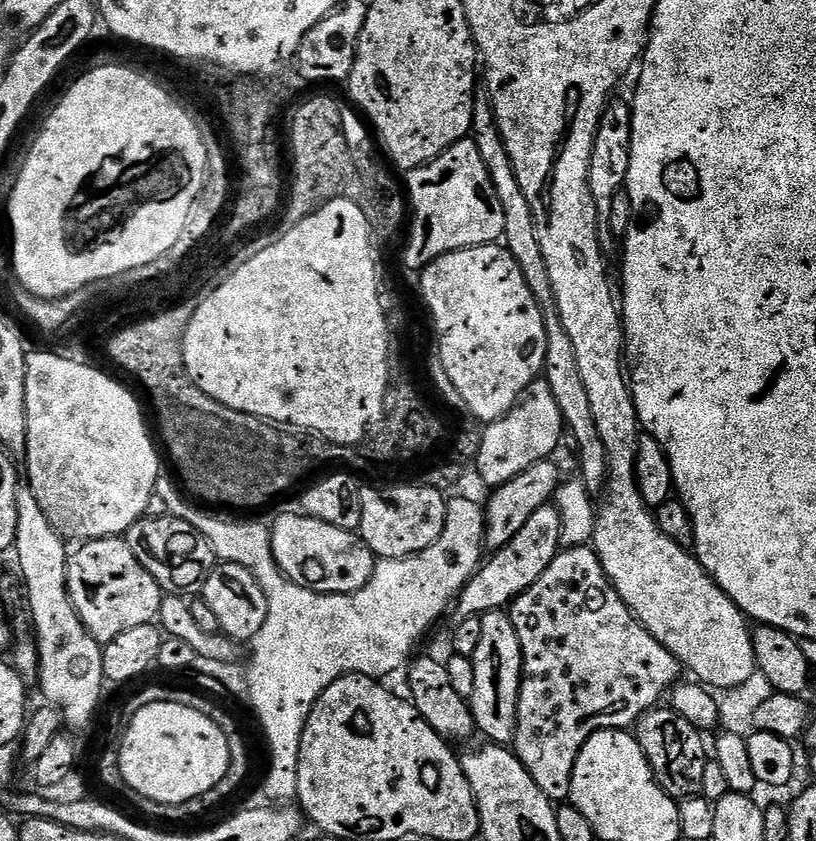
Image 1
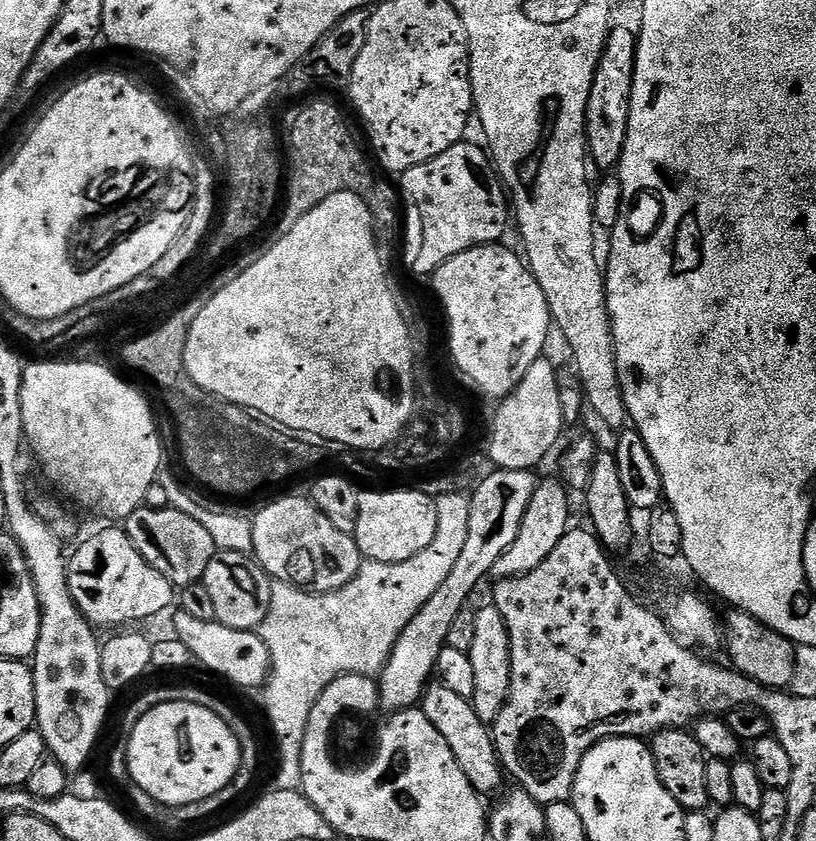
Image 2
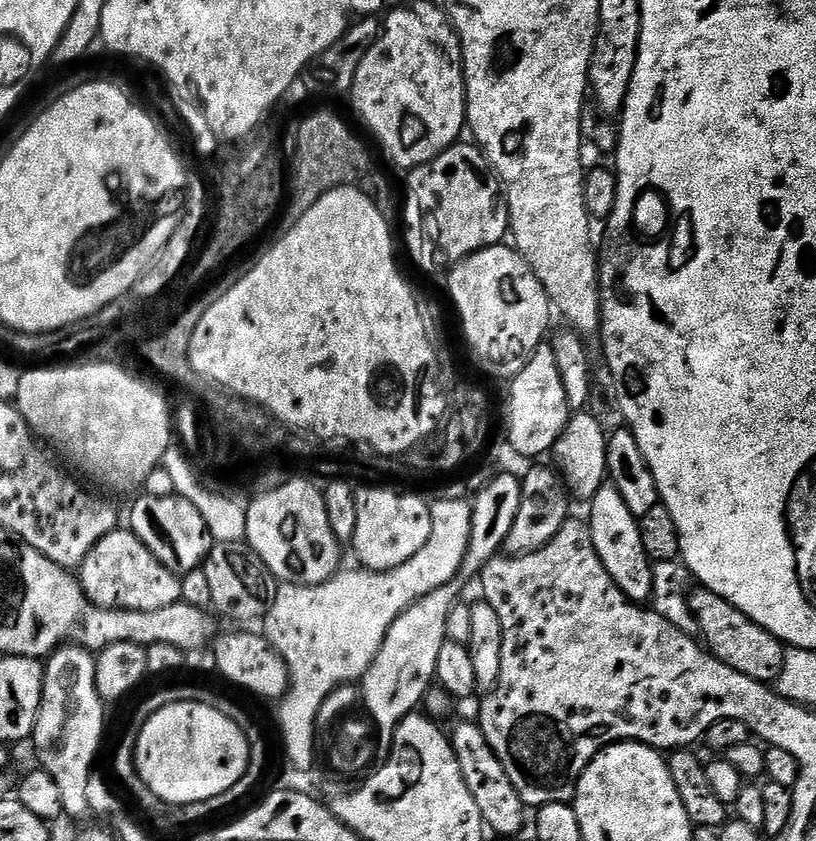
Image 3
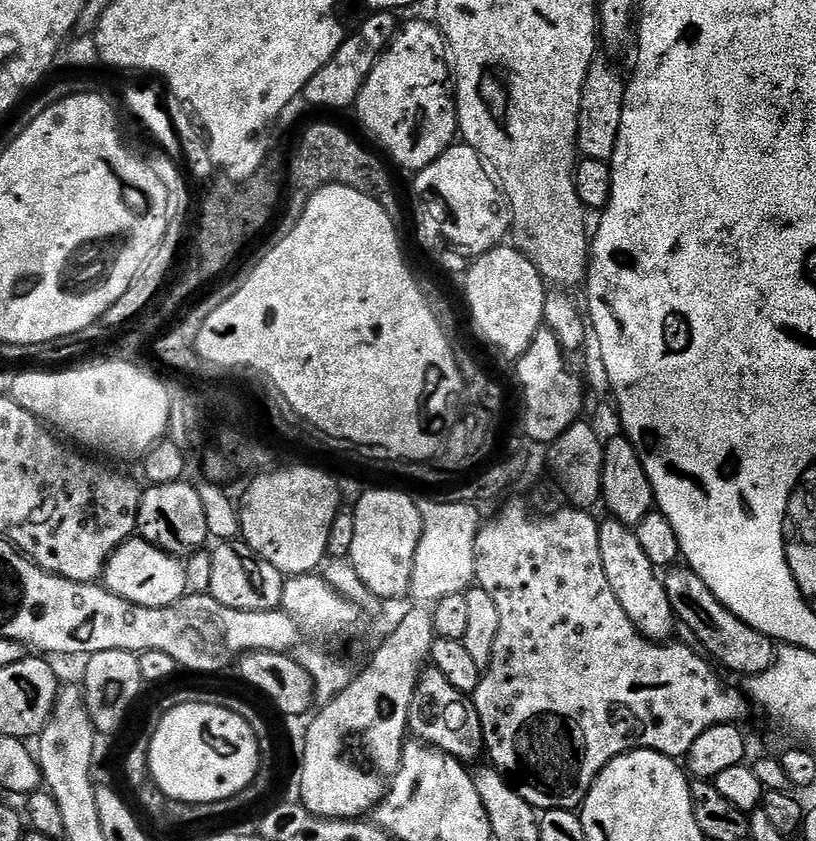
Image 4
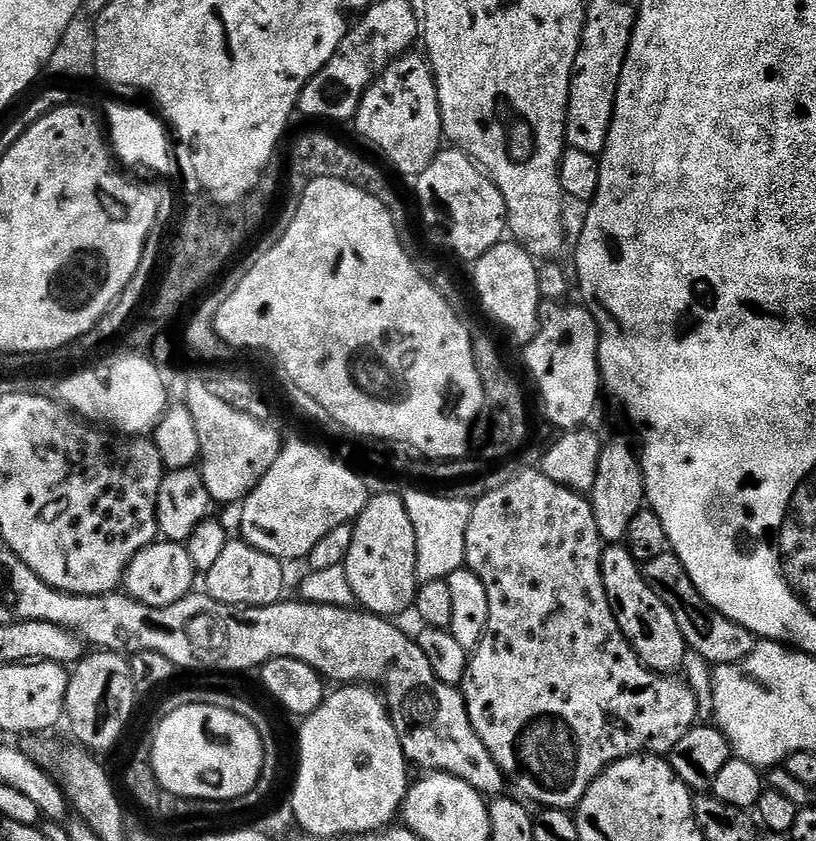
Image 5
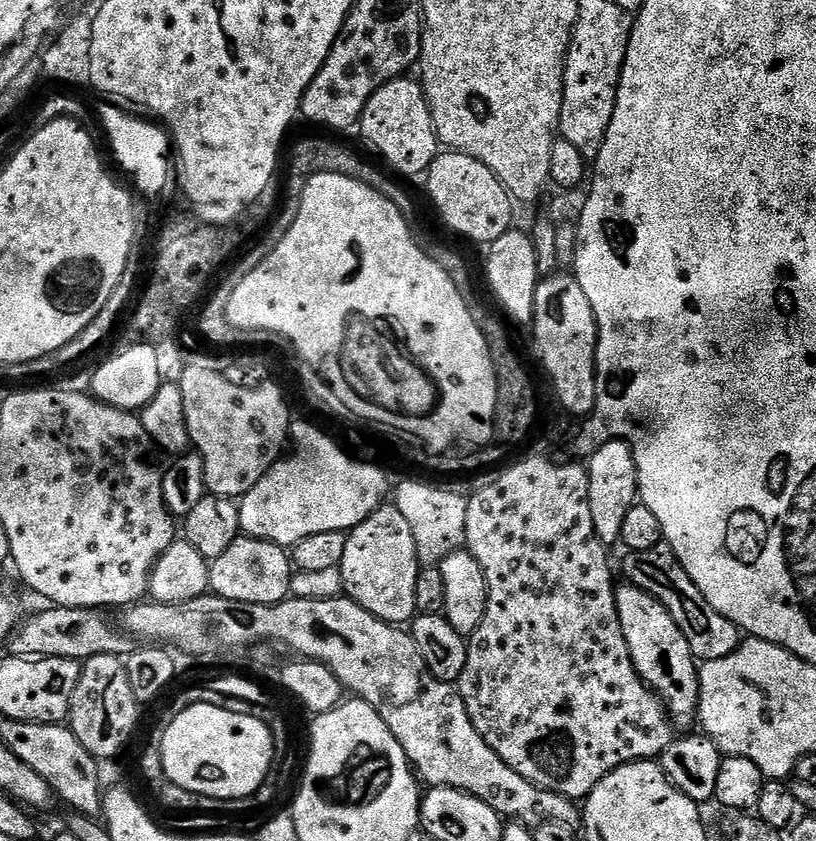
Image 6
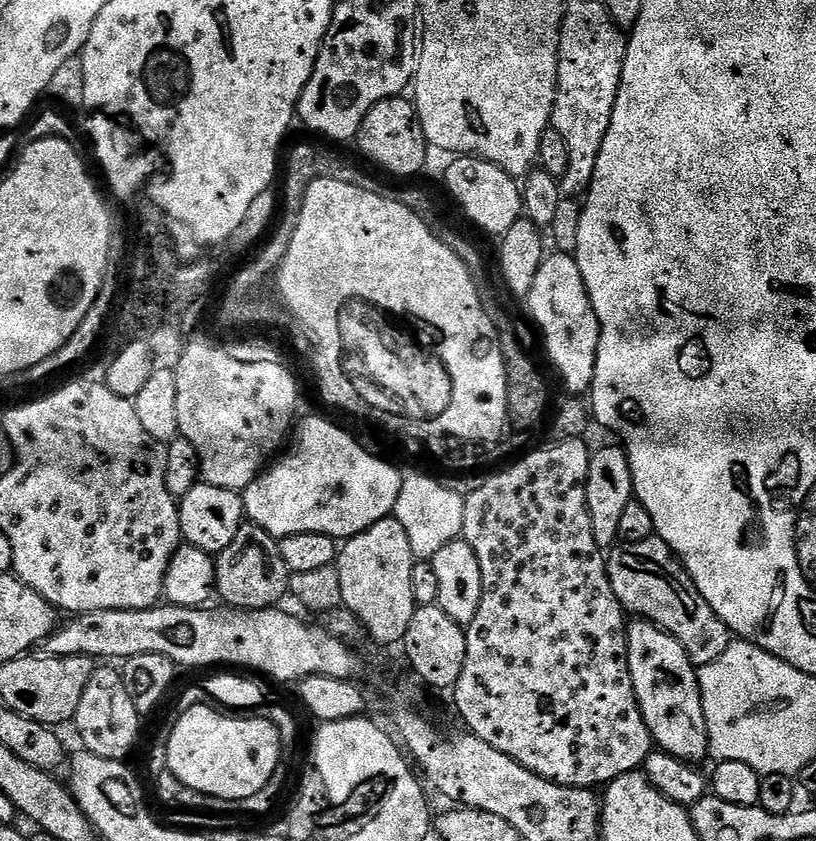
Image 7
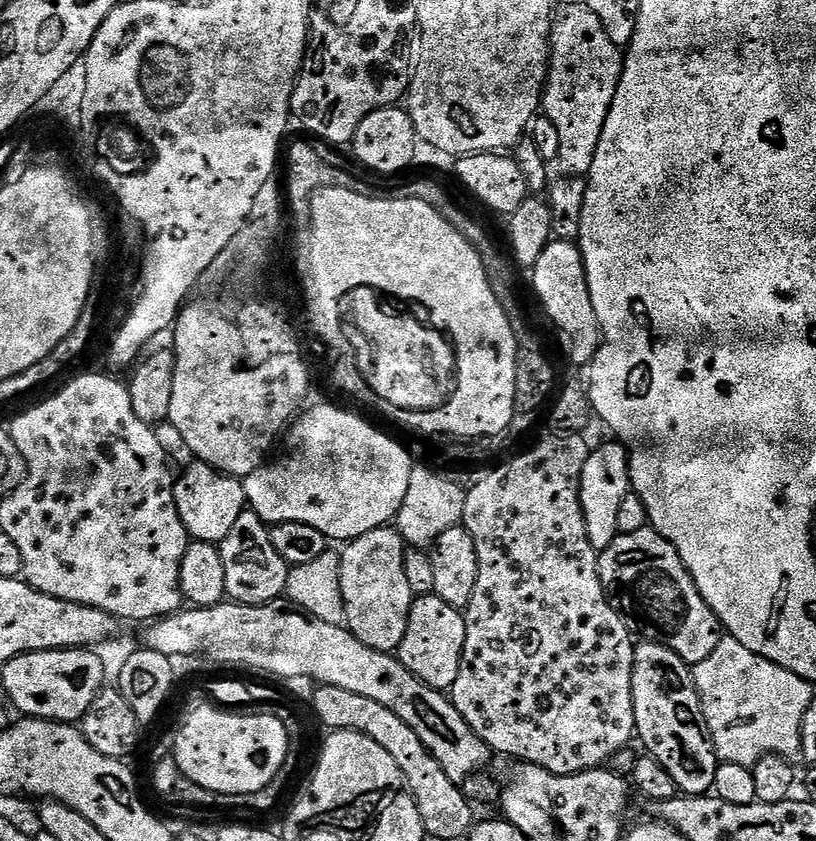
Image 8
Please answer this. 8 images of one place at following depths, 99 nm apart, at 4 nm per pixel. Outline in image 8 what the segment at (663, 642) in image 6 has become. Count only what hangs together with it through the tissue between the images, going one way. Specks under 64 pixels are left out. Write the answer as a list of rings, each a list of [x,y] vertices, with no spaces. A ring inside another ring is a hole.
[[[640,644],[632,671],[632,701],[636,736],[644,743],[643,751],[653,756],[674,778],[677,789],[686,796],[707,796],[714,786],[716,748],[704,726],[700,696],[692,683],[692,668],[665,644]]]

